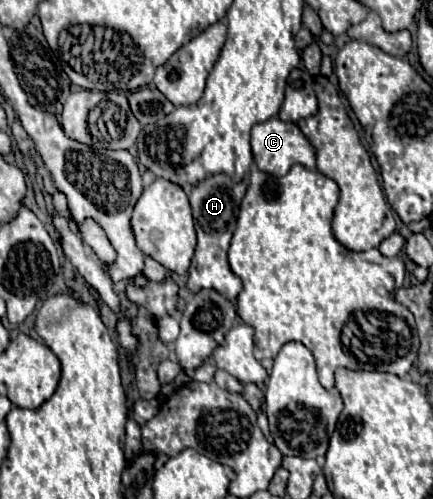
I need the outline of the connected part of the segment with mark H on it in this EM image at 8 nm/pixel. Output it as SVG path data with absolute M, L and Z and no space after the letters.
M225 174L211 176L211 178L199 182L191 190L189 202L193 208L195 230L197 230L197 248L195 248L195 256L193 256L193 262L189 268L189 280L187 280L187 288L191 292L197 292L201 288L213 288L219 294L223 294L225 298L229 298L231 302L237 300L237 294L241 292L243 282L229 268L227 250L229 250L233 230L237 226L237 210L239 210L241 198L245 196L245 190L247 190L247 186L243 182L233 184Z

